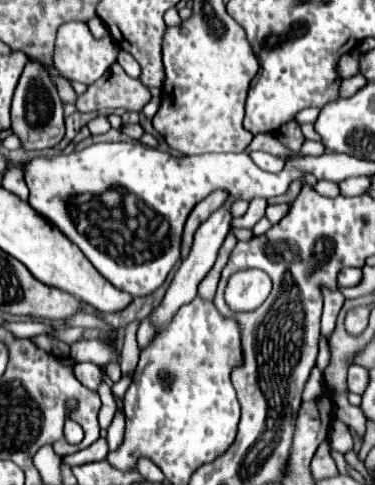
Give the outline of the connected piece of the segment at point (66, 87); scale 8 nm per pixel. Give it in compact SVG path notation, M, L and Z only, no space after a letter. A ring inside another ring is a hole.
M51 70L51 76L53 76L53 80L57 80L57 86L59 86L59 96L61 96L61 100L63 100L65 104L75 104L75 100L77 100L77 94L75 94L75 90L73 90L71 82L67 82L67 80L61 80L61 76L57 76L57 72L53 72L53 70Z

